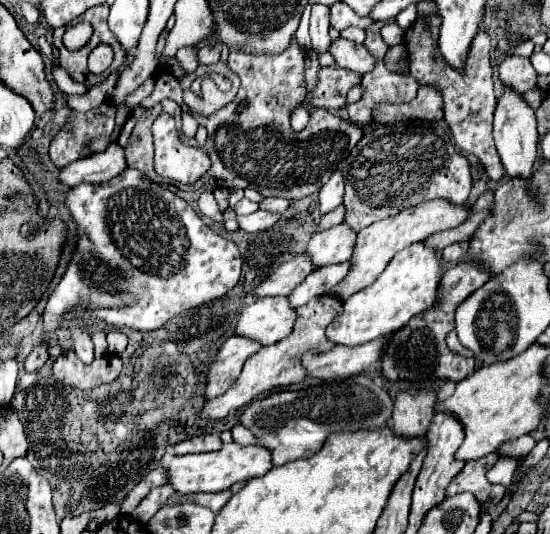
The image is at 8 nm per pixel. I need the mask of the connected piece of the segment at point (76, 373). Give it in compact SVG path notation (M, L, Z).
M72 349L60 355L52 365L52 373L56 381L76 389L94 389L104 383L112 383L118 379L120 371L122 371L120 357L104 355L104 357L96 357L92 365L84 365Z

